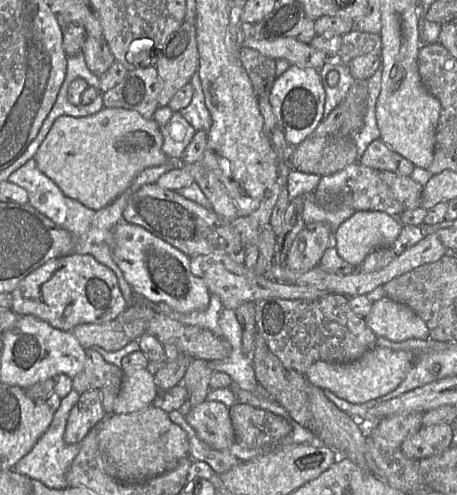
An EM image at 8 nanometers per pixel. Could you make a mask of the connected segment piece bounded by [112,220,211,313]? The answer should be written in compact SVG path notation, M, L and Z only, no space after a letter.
M125 220L115 226L113 237L113 260L136 296L154 303L164 302L183 313L207 309L211 293L205 282L192 274L189 256L145 228Z

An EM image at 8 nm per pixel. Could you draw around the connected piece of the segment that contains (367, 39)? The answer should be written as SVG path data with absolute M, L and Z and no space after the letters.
M356 29L342 36L342 45L338 53L339 59L349 64L354 58L365 54L381 56L382 39L379 34L360 32Z

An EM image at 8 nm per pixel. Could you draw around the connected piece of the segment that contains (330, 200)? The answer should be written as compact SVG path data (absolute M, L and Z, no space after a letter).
M358 162L335 174L322 176L313 194L318 205L326 210L352 208L355 211L381 211L395 217L404 211L403 205L379 177L379 172Z

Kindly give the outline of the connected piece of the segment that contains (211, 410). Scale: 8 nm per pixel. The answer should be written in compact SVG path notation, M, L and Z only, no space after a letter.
M205 400L185 418L197 436L213 449L225 450L236 442L229 408L222 402Z

